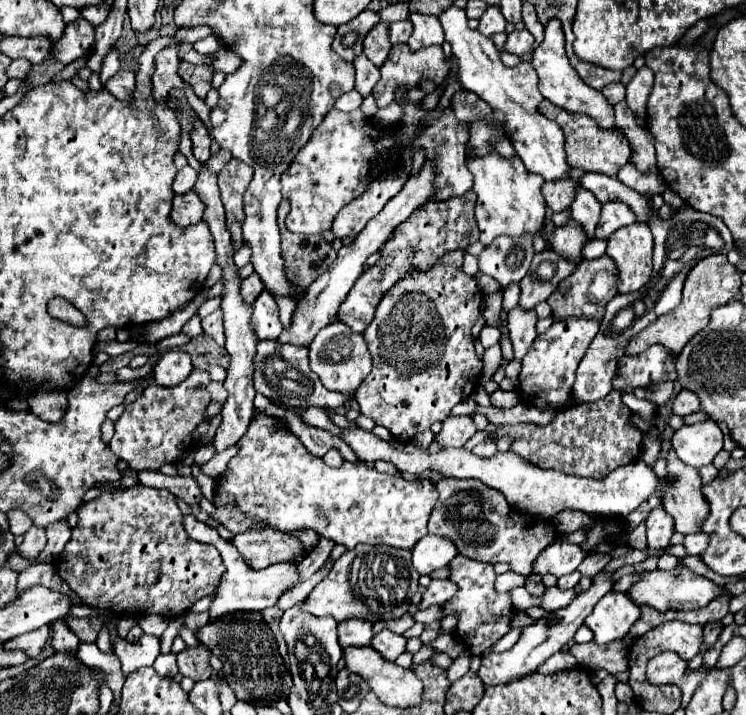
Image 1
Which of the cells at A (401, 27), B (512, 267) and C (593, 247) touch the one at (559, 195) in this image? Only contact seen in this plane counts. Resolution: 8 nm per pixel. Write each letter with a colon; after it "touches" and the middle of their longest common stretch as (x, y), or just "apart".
A: apart
B: apart
C: apart

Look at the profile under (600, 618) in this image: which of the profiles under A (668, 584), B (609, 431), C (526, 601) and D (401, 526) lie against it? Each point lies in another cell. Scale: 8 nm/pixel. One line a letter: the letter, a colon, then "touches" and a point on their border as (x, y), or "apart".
A: touches (632, 600)
B: apart
C: apart
D: apart

